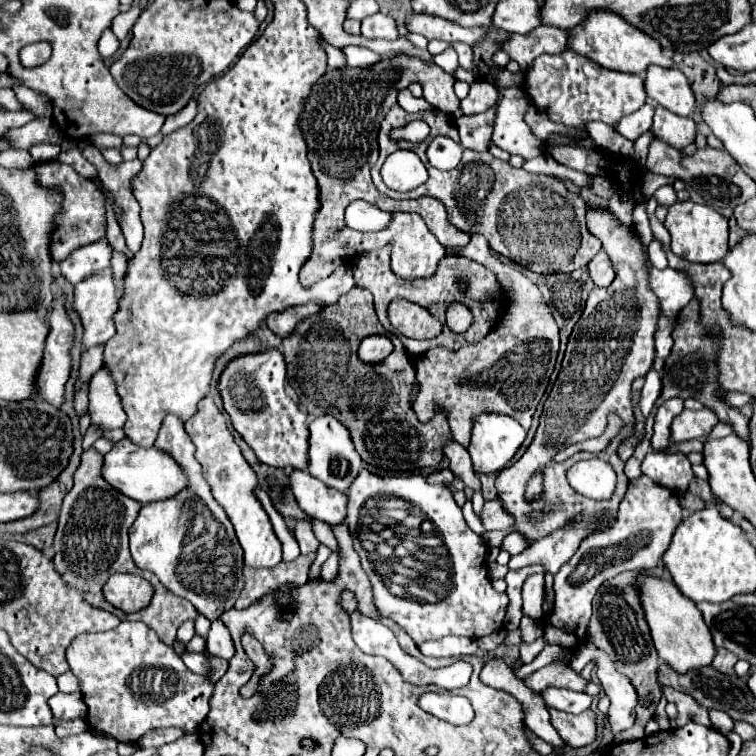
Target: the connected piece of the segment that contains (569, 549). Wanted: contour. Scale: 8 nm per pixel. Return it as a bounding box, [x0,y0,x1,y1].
[509,517,591,573]

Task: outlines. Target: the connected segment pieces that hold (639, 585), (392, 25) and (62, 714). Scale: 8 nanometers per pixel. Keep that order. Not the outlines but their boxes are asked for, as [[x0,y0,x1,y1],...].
[[635,575,715,673],[361,13,399,39],[49,693,87,721]]

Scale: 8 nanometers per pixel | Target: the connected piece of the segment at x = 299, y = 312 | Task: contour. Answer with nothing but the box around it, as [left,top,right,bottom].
[265,305,321,338]

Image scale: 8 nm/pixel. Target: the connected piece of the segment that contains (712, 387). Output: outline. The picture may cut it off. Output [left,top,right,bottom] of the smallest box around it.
[655,299,749,441]

